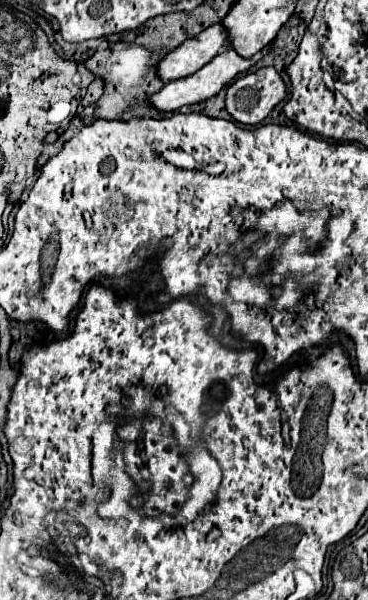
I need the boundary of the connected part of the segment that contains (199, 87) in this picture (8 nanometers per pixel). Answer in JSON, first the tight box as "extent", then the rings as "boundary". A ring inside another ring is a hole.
{"extent":[149,46,271,112],"boundary":[[[267,46],[263,52],[259,52],[257,56],[253,58],[241,58],[233,52],[233,48],[225,48],[221,50],[209,64],[205,64],[201,70],[197,70],[195,74],[191,76],[185,76],[185,78],[179,78],[175,82],[167,82],[159,92],[155,92],[153,96],[149,96],[149,104],[159,110],[159,112],[173,112],[173,110],[179,110],[181,106],[189,106],[189,104],[195,104],[195,102],[201,102],[201,100],[207,100],[211,96],[215,96],[219,90],[223,90],[233,78],[237,78],[239,74],[247,72],[249,68],[253,68],[267,52],[269,52],[271,46]]]}

